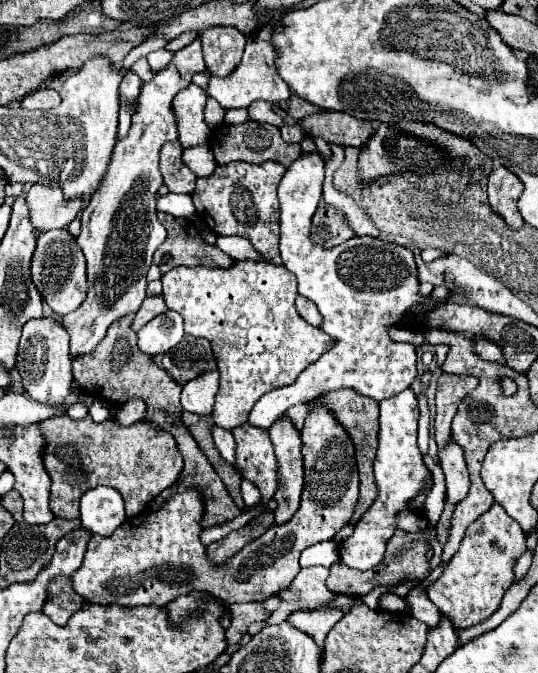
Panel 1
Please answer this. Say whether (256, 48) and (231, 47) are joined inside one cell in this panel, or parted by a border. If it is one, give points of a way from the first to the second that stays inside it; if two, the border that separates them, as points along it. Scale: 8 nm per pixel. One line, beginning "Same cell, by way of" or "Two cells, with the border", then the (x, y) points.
Two cells, with the border (210, 76), (228, 77), (230, 74), (232, 74), (232, 72), (234, 72), (234, 70), (238, 67), (238, 64), (242, 61), (243, 53), (248, 38)

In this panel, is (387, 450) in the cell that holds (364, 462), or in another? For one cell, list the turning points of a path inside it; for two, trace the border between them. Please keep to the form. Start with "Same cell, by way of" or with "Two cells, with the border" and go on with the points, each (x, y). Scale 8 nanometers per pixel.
Two cells, with the border (374, 501), (378, 495), (373, 463), (376, 457), (376, 450), (378, 449), (379, 412)

